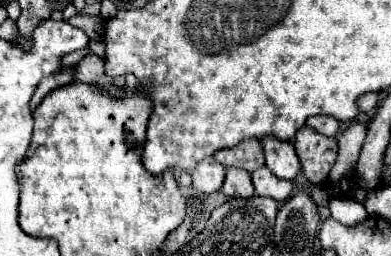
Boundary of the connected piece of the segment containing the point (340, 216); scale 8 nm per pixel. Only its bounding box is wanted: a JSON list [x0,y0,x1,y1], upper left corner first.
[330,199,368,225]

